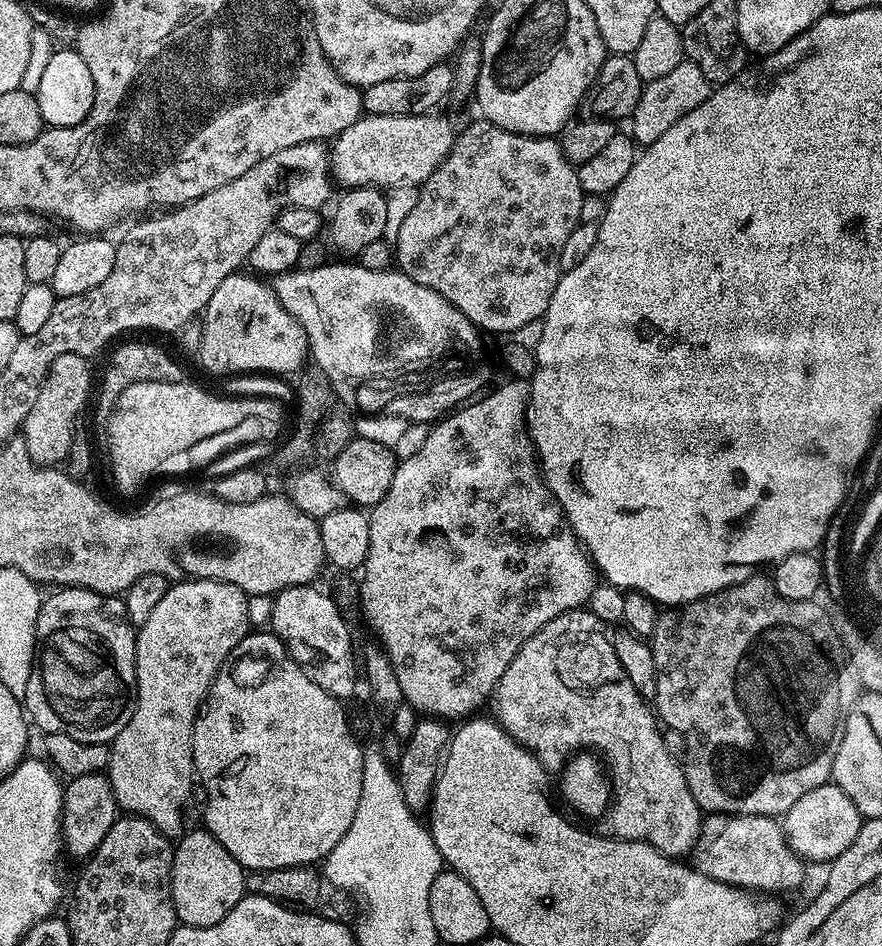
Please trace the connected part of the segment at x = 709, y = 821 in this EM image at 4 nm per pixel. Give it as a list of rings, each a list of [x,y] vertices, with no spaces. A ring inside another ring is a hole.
[[[727,812],[703,817],[700,836],[690,853],[690,860],[696,871],[753,894],[794,891],[803,882],[806,867],[805,861],[796,855],[784,837],[779,819],[771,816],[733,816]]]

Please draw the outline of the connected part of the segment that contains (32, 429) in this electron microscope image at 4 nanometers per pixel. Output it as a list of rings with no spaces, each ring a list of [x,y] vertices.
[[[67,352],[62,358],[54,358],[42,390],[38,390],[38,399],[26,414],[22,425],[22,439],[30,450],[30,458],[37,466],[60,466],[68,459],[71,440],[74,438],[78,423],[76,419],[88,400],[88,391],[92,388],[92,368],[89,357],[78,352]]]

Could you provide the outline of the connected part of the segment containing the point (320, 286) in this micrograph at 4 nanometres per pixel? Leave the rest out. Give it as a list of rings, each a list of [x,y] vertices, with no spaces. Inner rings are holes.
[[[352,262],[352,264],[320,264],[317,268],[308,268],[305,272],[300,271],[282,272],[275,277],[274,291],[276,297],[279,298],[281,306],[302,326],[302,330],[308,339],[308,350],[315,367],[324,371],[326,378],[330,378],[334,390],[340,395],[341,402],[348,409],[366,416],[401,416],[410,422],[416,422],[416,420],[432,422],[443,417],[449,410],[455,409],[461,403],[460,396],[466,395],[467,392],[477,391],[476,393],[479,393],[481,391],[481,389],[479,390],[480,376],[472,369],[471,362],[460,360],[460,355],[468,356],[471,352],[479,350],[481,333],[476,325],[471,324],[455,306],[446,302],[446,298],[442,298],[442,294],[414,282],[399,270],[386,272],[366,270],[359,262]]]

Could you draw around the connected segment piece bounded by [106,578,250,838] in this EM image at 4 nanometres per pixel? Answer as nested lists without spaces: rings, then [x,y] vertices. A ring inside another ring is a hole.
[[[184,578],[181,581],[181,584],[173,583],[168,587],[166,594],[162,594],[162,599],[159,600],[158,606],[154,606],[150,618],[146,618],[146,622],[139,625],[136,633],[136,705],[134,706],[134,714],[130,718],[130,722],[126,722],[126,726],[122,726],[122,730],[110,741],[108,767],[106,769],[106,775],[109,782],[112,783],[112,793],[117,805],[125,813],[134,816],[145,816],[163,836],[169,838],[182,837],[187,832],[191,832],[194,827],[192,819],[195,816],[197,819],[198,816],[197,805],[195,808],[191,800],[192,780],[194,784],[194,769],[192,767],[192,731],[194,730],[194,722],[196,717],[200,715],[202,705],[212,688],[214,678],[218,674],[220,667],[226,662],[230,650],[234,650],[234,646],[238,646],[238,642],[242,642],[242,638],[247,636],[250,631],[250,623],[247,616],[248,593],[230,582],[193,580],[191,578]]]

